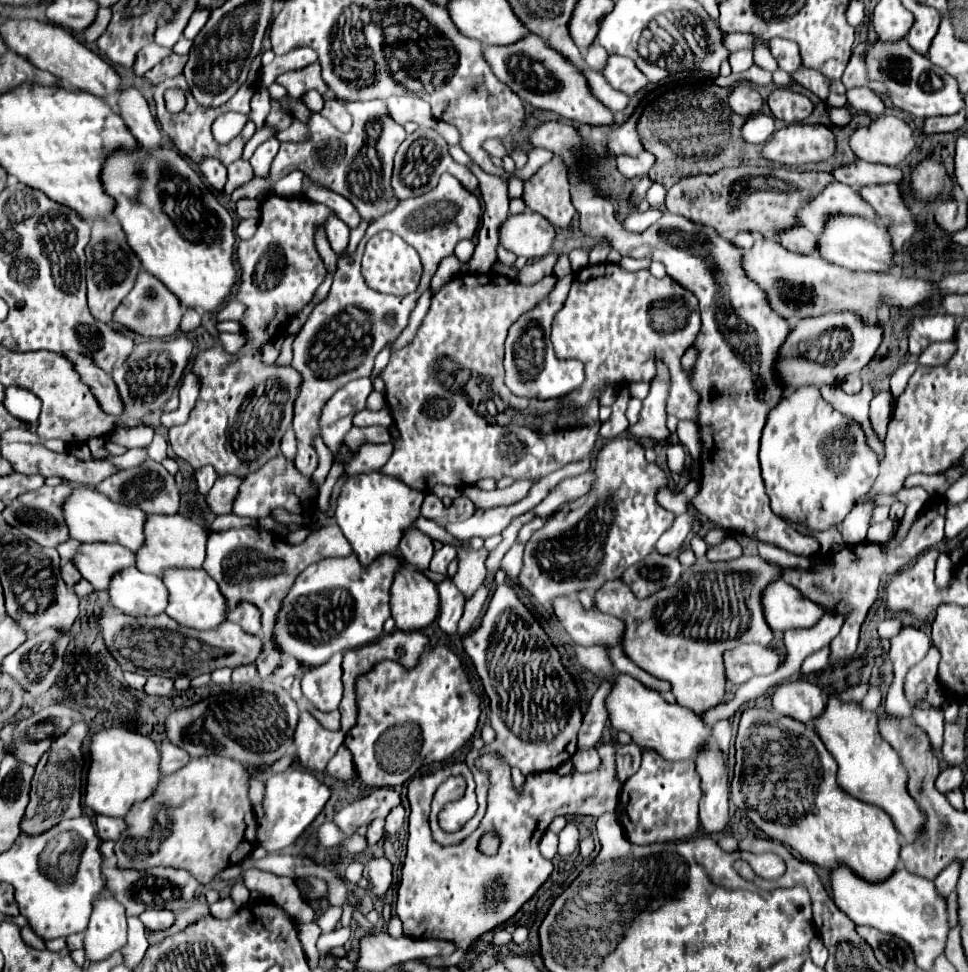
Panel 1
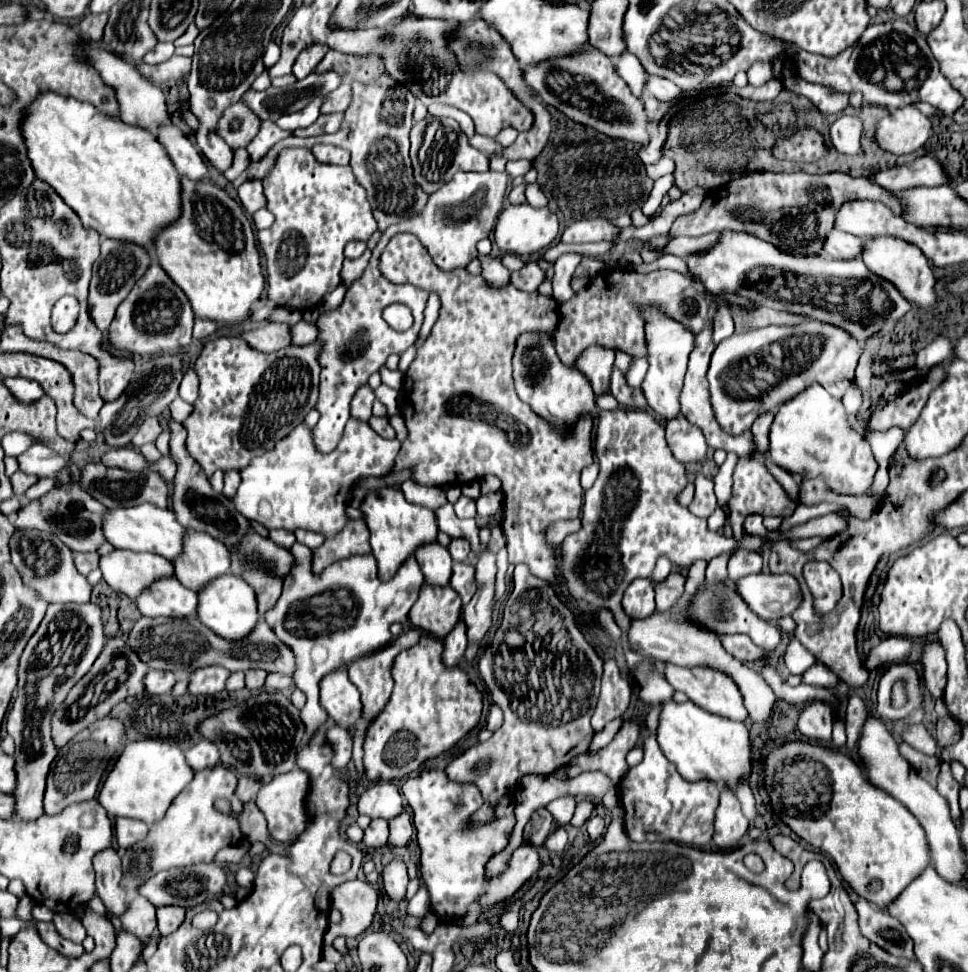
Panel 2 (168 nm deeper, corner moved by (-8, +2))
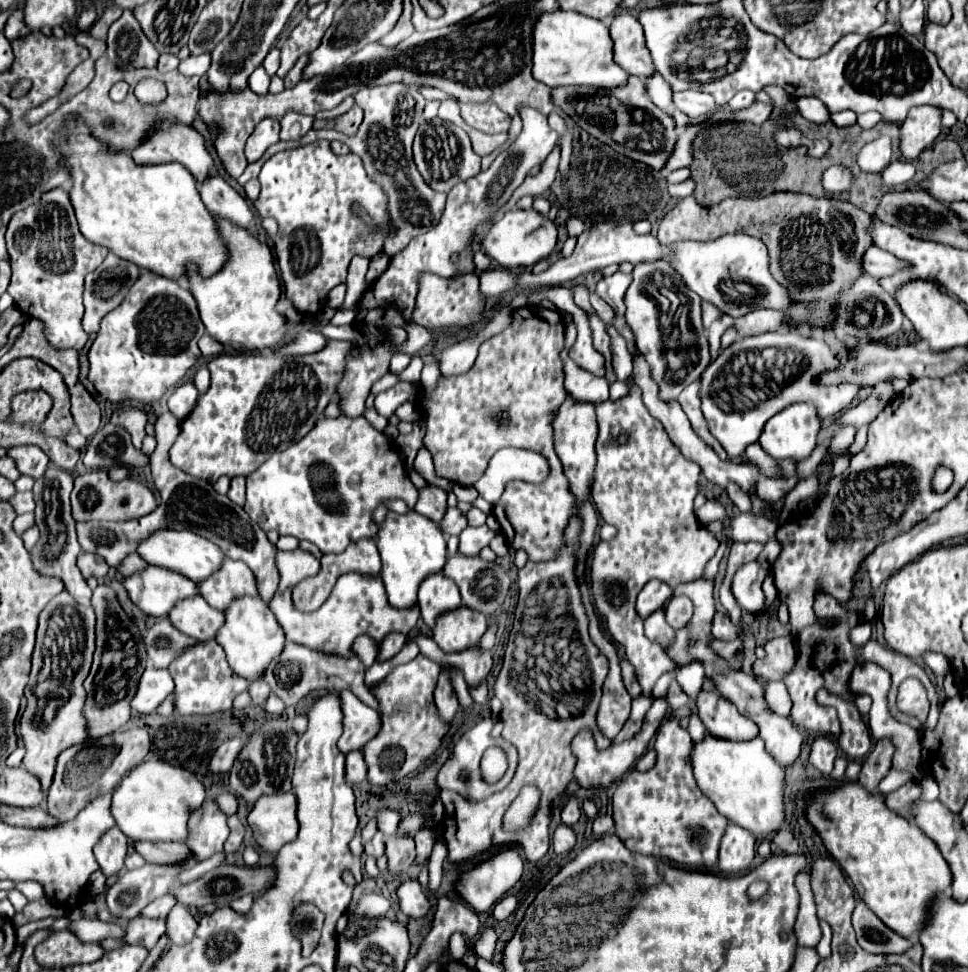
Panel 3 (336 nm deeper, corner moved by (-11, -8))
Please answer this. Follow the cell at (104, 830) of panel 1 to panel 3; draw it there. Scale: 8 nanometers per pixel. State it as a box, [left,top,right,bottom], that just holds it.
[133,841,187,865]

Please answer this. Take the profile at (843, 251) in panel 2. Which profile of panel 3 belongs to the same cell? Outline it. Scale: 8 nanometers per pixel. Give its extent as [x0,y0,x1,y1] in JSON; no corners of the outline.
[861,245,901,279]

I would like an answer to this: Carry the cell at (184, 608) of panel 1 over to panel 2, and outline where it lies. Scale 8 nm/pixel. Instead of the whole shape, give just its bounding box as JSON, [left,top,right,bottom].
[198,573,262,641]

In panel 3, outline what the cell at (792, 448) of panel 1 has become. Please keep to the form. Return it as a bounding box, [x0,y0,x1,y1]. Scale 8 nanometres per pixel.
[759,403,821,465]

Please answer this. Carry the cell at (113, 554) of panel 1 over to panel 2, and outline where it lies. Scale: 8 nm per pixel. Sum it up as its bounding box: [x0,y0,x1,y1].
[100,549,174,599]

